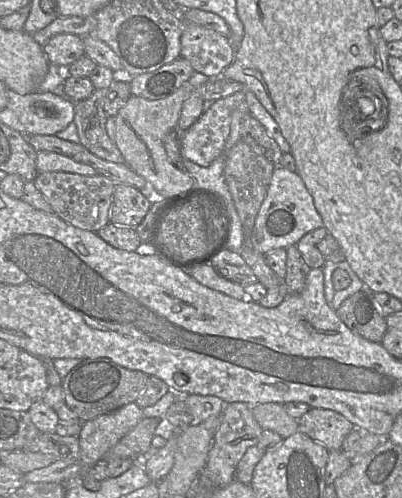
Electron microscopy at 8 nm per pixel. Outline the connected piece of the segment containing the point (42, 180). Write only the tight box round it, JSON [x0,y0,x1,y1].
[34,171,115,232]

